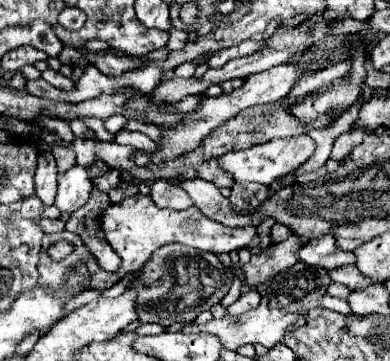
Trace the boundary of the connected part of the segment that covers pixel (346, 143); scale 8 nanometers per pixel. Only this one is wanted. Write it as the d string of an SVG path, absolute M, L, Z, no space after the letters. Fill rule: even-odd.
M351 129L351 131L347 131L347 133L341 133L341 135L335 139L335 143L333 143L331 157L333 157L333 159L339 159L339 161L345 159L345 155L349 155L349 151L351 151L353 147L357 147L357 145L363 141L363 137L369 135L369 133L373 133L373 131Z

